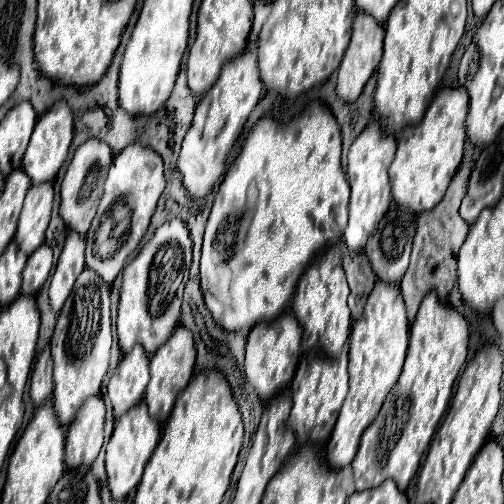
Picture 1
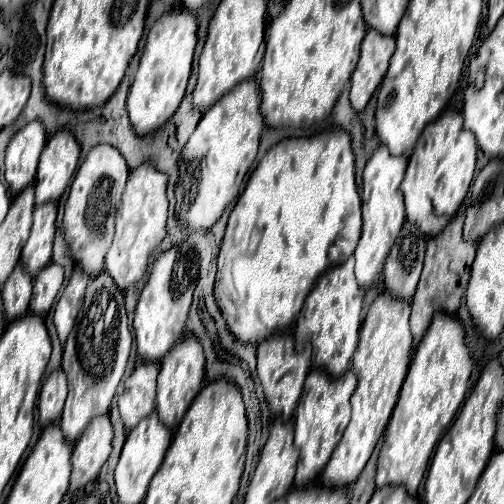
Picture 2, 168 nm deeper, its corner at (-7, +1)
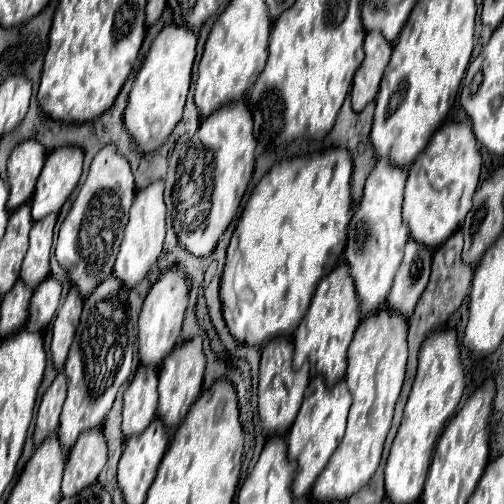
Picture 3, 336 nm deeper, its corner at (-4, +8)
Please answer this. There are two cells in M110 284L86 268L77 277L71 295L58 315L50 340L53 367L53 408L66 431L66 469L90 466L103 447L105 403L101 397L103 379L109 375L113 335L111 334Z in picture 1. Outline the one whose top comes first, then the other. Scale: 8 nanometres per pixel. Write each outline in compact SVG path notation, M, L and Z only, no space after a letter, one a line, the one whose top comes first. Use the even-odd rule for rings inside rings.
M85 267L85 270L77 277L73 291L68 296L68 300L65 301L64 308L57 318L55 331L50 340L50 352L54 364L52 403L59 423L61 423L64 430L68 429L68 426L72 424L75 415L88 398L101 395L103 379L106 375L109 375L113 344L109 292L110 284L106 284L97 272Z
M101 395L91 396L81 406L66 429L64 461L66 469L90 466L103 447L105 403Z

